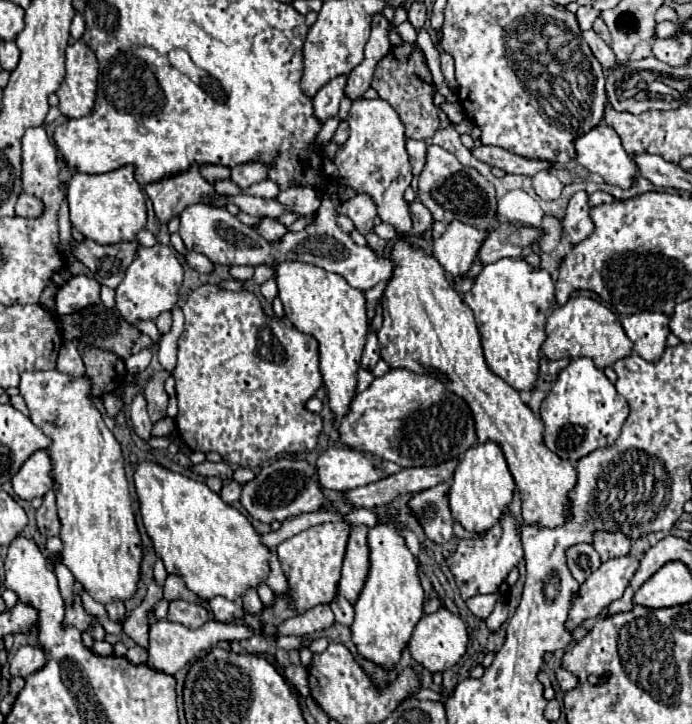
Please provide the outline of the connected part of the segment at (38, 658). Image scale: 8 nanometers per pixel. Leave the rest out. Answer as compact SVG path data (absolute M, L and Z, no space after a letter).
M21 646L17 650L17 654L13 656L13 660L9 662L9 674L15 676L29 676L35 670L43 668L45 664L45 654L41 648L33 648L33 646Z

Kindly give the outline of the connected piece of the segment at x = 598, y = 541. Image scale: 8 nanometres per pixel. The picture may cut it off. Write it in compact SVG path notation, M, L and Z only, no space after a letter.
M595 534L593 548L599 552L601 562L607 562L625 556L631 548L631 540L623 538L623 534Z

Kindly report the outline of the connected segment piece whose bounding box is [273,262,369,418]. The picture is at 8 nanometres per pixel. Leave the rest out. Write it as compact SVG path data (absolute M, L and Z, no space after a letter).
M279 262L273 264L273 270L285 316L299 332L311 334L319 340L321 374L329 394L329 406L335 418L343 418L343 414L347 414L351 398L355 396L357 370L361 366L361 352L369 332L363 292L347 286L347 280L343 276L327 272L315 264Z

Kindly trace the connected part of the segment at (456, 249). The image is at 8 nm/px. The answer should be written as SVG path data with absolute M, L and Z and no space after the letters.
M451 222L447 232L435 240L433 256L441 262L447 274L453 276L455 282L463 280L463 274L471 270L477 252L487 234L483 230L475 230L473 226Z

